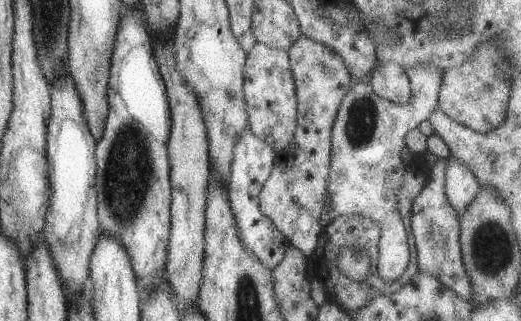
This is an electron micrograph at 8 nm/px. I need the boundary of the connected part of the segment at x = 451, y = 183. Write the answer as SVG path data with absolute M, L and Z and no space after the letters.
M448 157L444 174L445 200L455 210L455 214L463 214L467 205L475 198L479 190L475 176L455 158Z

